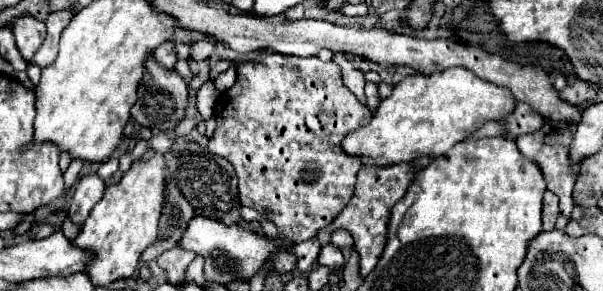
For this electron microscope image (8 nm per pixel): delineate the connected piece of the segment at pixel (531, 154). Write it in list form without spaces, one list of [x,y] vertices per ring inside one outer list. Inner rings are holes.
[[[546,118],[544,124],[536,132],[522,134],[522,136],[516,138],[516,144],[518,144],[520,152],[524,156],[528,156],[528,160],[536,160],[536,164],[540,164],[548,190],[552,190],[560,198],[560,214],[564,214],[564,216],[570,216],[570,210],[572,210],[572,190],[574,190],[578,172],[580,172],[580,164],[582,164],[580,160],[572,162],[570,150],[568,150],[570,142],[572,142],[572,136],[576,134],[576,126],[578,124],[572,124],[572,122],[554,124],[552,120]]]

